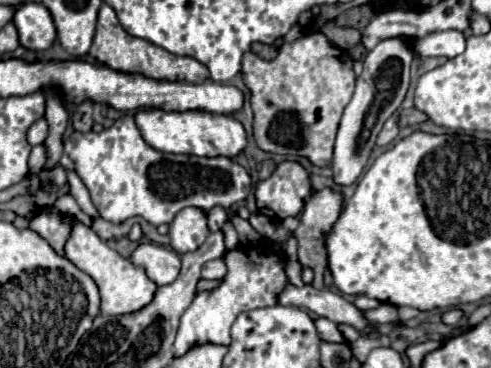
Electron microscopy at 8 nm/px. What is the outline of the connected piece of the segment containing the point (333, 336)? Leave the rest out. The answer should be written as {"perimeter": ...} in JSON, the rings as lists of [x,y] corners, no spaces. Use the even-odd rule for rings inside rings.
{"perimeter":[[[317,318],[315,320],[315,326],[317,326],[317,334],[323,342],[345,342],[343,334],[339,332],[337,324],[333,324],[331,320],[325,320],[325,318]]]}

